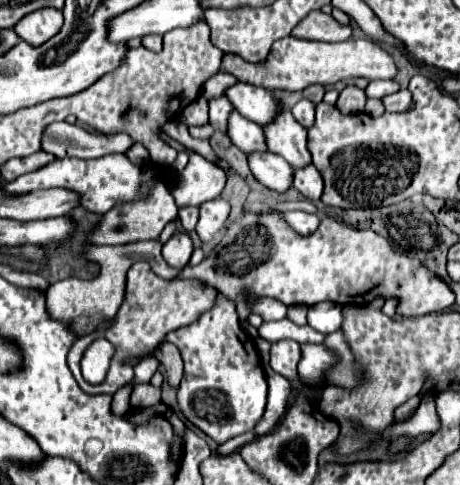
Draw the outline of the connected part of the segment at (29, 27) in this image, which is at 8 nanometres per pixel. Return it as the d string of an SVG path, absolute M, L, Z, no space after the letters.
M40 8L30 16L24 16L16 26L14 32L32 46L40 46L50 40L54 34L60 32L64 24L62 10L56 8Z

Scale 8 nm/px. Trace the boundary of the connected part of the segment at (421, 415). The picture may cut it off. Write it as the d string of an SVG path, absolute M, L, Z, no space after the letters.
M426 394L416 410L416 414L412 418L408 418L402 424L392 424L388 426L382 434L378 436L420 436L420 434L436 434L440 430L440 420L438 420L438 412L434 408L434 394Z

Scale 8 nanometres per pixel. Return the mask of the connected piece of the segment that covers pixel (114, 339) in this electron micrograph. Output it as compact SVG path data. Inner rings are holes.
M136 262L130 266L128 270L128 276L126 276L126 294L124 294L124 302L122 306L118 308L118 314L112 322L112 326L108 330L100 330L100 332L94 332L90 336L84 336L84 338L78 338L70 352L68 352L68 366L78 382L78 386L82 390L86 390L88 394L114 394L118 388L122 386L128 386L132 384L132 392L130 392L130 408L148 408L148 406L154 406L156 402L160 402L160 388L154 388L152 384L134 384L134 370L132 366L124 364L126 358L130 356L138 356L138 354L144 354L144 352L150 352L154 346L158 346L164 336L170 332L170 330L178 330L182 326L188 326L192 322L196 322L204 312L212 310L214 304L216 304L216 298L218 298L218 292L208 286L206 282L202 280L182 280L182 278L176 278L176 280L162 280L158 278L148 262ZM98 338L106 338L110 340L110 344L114 344L114 356L112 356L112 362L110 362L110 368L108 368L108 374L104 378L102 384L88 384L82 374L80 374L80 360L82 360L82 354L84 350Z

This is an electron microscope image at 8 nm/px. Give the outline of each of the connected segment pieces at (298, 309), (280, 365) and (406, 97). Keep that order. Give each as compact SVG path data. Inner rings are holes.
M290 306L288 308L288 320L292 320L298 326L306 324L306 306Z
M280 340L272 344L270 350L270 366L274 372L288 378L294 386L302 388L302 382L296 378L298 372L298 360L300 360L300 344L294 340Z
M398 90L396 94L384 96L384 108L386 112L408 112L412 106L412 94L410 90Z

